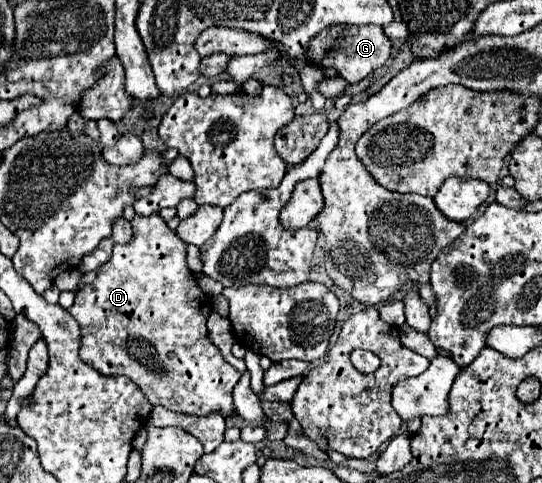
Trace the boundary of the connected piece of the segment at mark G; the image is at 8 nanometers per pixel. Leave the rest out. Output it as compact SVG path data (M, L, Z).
M332 25L332 29L324 29L316 41L310 45L310 59L316 67L332 67L336 69L348 83L358 83L374 69L382 67L390 55L390 39L384 35L382 27L376 25Z

